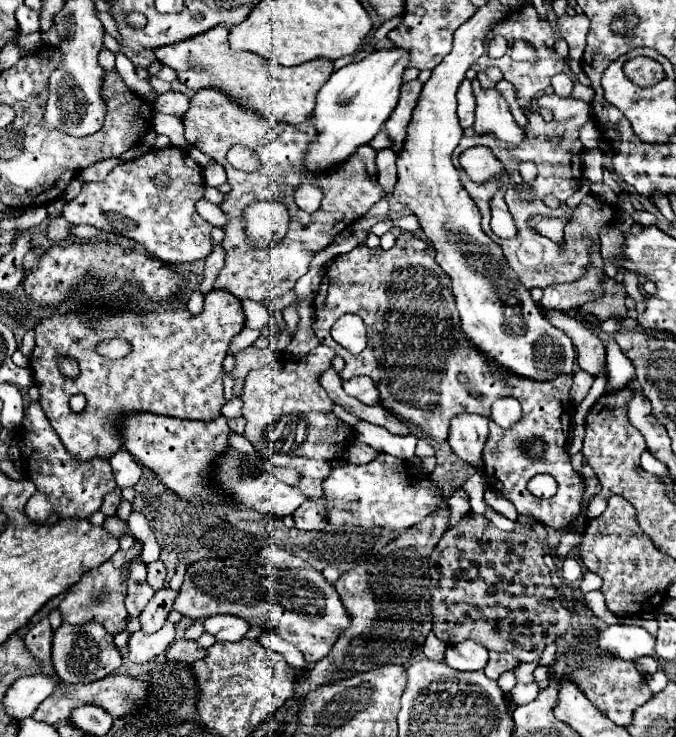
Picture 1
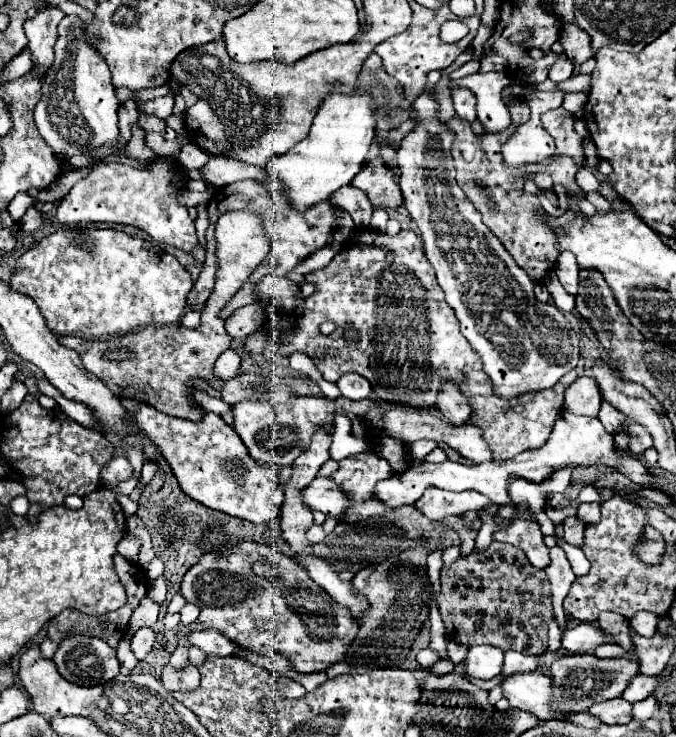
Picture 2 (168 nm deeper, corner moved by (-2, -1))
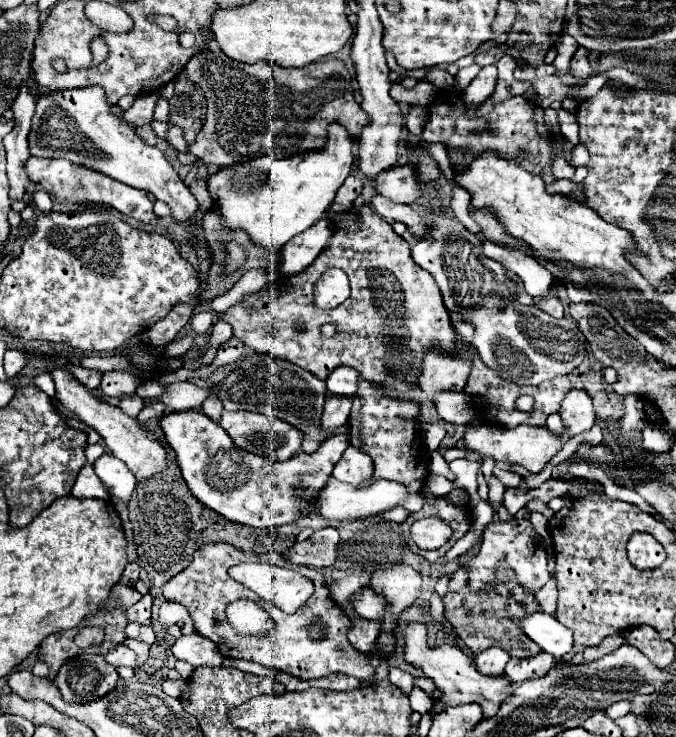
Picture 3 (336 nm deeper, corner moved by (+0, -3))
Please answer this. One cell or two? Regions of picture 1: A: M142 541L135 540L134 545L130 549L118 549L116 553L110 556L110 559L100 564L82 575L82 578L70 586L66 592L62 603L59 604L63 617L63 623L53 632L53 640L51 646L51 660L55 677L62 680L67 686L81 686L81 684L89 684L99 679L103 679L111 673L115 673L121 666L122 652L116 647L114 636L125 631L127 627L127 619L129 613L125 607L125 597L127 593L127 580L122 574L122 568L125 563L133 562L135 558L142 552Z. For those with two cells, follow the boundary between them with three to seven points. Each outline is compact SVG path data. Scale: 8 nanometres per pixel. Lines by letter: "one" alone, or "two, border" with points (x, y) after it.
A: two, border (63, 623), (82, 624), (92, 619), (96, 620), (113, 636)

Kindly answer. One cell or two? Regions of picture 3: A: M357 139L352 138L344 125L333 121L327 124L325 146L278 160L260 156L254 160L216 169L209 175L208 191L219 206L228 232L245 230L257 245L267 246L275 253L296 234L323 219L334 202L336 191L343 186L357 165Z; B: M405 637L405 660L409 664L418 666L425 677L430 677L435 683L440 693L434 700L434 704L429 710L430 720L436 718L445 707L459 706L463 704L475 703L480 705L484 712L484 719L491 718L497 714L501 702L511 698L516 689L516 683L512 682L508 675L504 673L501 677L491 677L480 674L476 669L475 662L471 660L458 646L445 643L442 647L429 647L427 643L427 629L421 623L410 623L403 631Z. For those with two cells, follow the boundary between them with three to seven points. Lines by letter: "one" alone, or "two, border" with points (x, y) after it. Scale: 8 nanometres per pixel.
A: one
B: one

